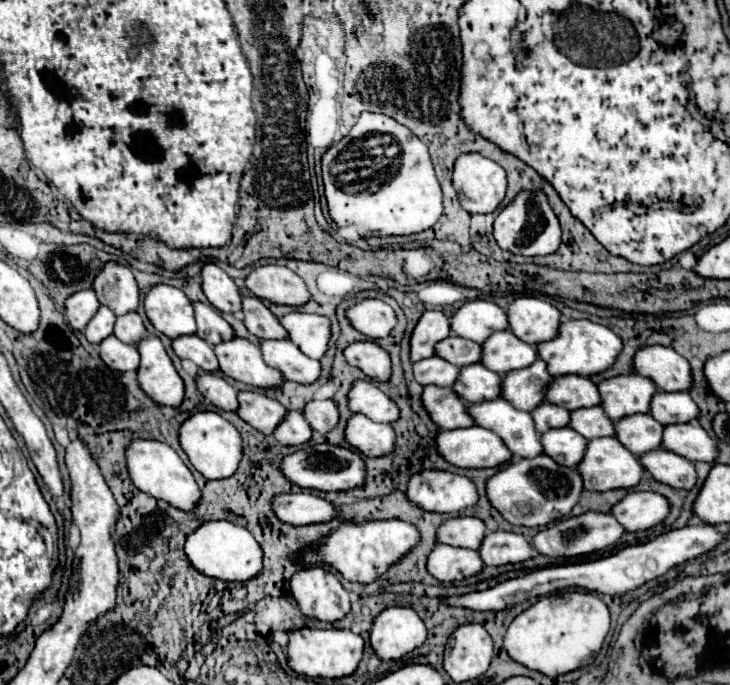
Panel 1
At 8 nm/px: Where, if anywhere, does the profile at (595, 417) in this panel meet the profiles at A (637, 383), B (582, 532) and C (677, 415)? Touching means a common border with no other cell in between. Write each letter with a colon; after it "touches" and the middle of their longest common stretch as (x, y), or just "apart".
A: touches (607, 414)
B: apart
C: apart

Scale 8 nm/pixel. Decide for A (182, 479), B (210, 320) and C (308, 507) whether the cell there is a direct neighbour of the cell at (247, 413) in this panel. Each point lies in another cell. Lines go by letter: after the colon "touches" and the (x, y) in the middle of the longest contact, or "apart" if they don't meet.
A: apart
B: apart
C: apart

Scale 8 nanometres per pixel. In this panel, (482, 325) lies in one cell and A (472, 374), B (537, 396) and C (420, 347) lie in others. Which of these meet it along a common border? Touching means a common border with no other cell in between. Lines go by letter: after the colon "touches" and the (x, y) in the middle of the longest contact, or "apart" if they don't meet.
A: apart
B: apart
C: touches (450, 326)

